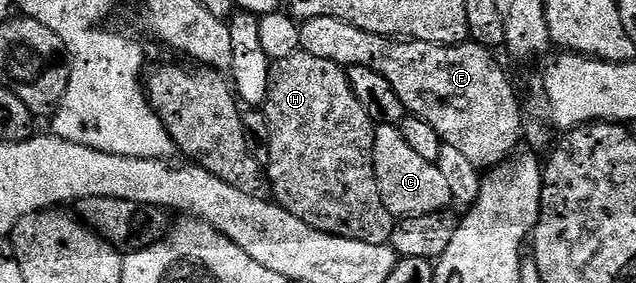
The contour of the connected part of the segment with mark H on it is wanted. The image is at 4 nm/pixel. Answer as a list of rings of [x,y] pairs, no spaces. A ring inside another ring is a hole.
[[[302,51],[276,60],[268,75],[265,112],[269,119],[269,159],[265,163],[265,172],[270,192],[279,206],[317,231],[357,239],[361,243],[388,244],[396,218],[385,207],[377,187],[373,155],[377,125],[365,107],[361,107],[357,95],[353,95],[347,69]]]

